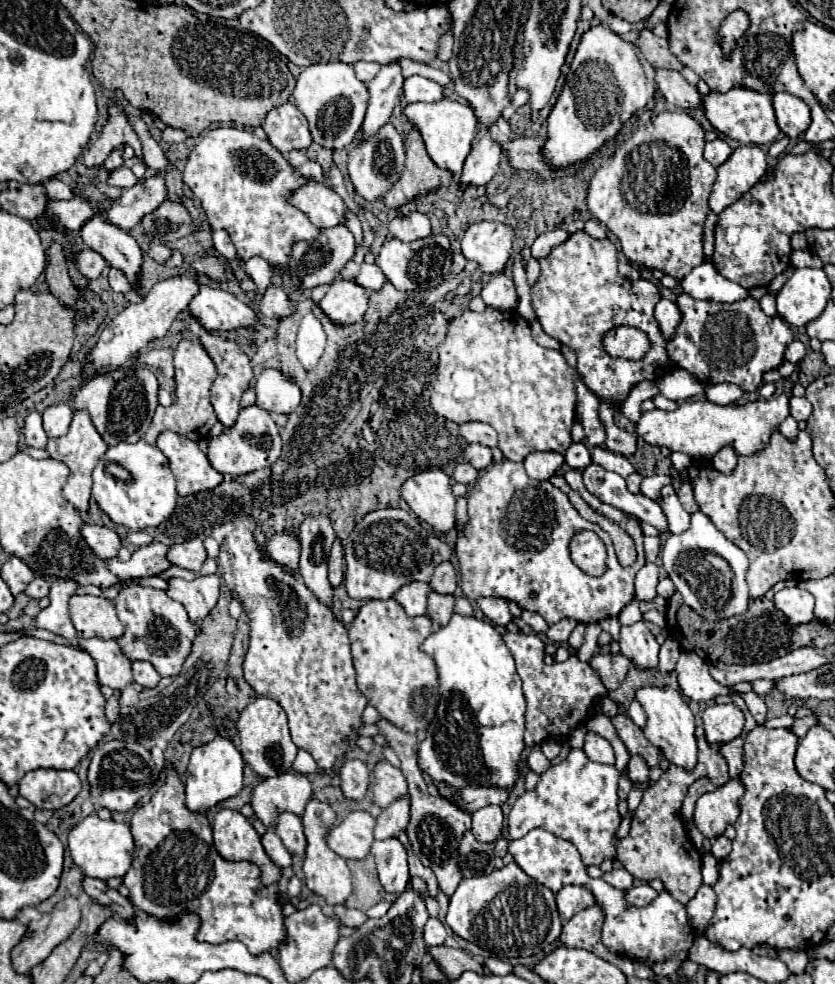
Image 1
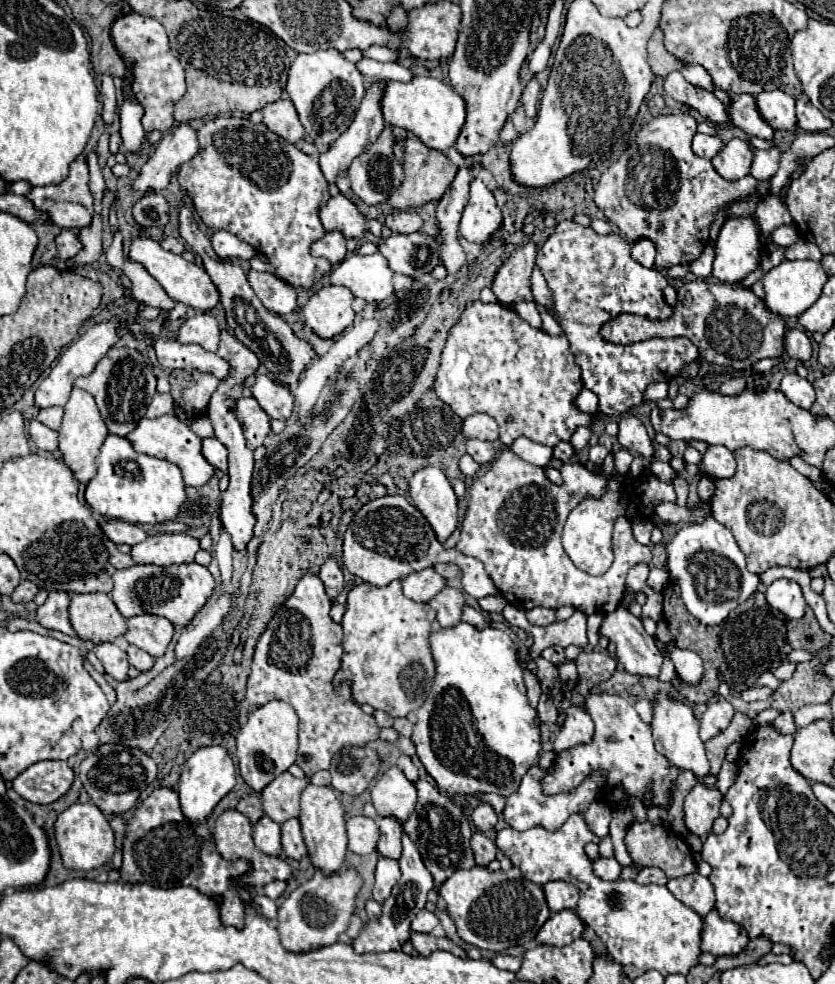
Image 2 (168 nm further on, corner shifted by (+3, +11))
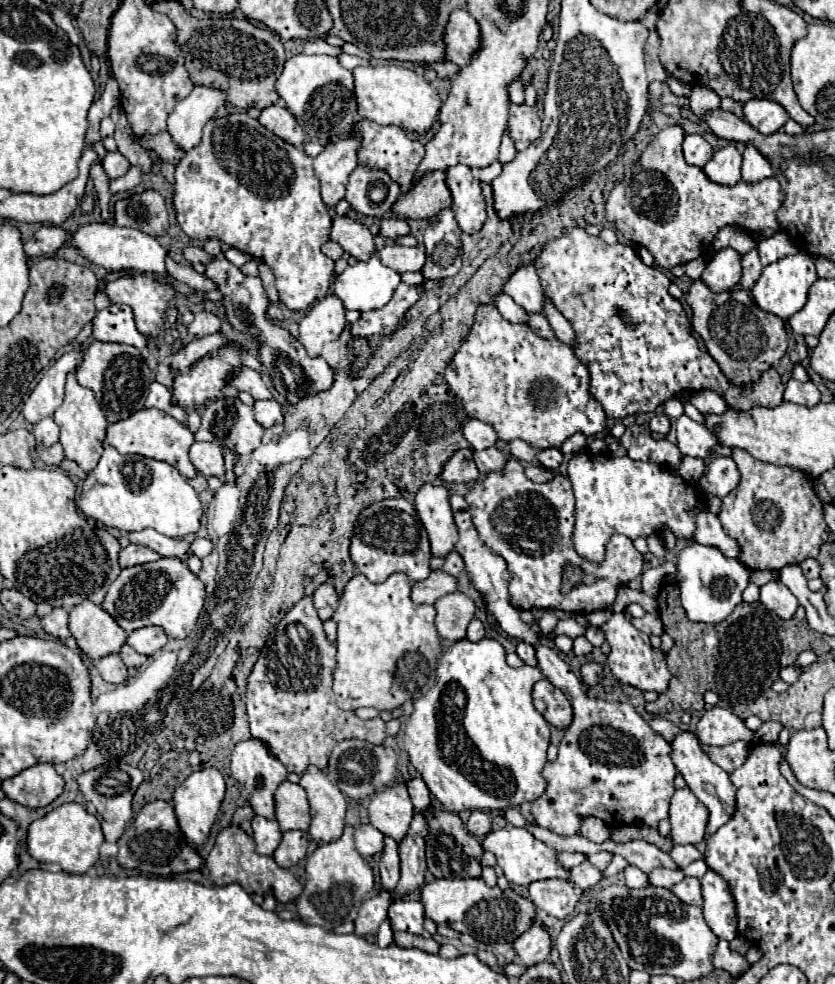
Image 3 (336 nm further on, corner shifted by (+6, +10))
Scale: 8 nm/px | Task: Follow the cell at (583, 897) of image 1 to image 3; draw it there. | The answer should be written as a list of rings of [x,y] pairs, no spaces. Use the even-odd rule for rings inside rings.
[[[564,879],[534,881],[528,887],[528,891],[530,891],[530,901],[536,905],[536,909],[556,919],[568,917],[574,911],[574,905],[578,903],[574,887]]]

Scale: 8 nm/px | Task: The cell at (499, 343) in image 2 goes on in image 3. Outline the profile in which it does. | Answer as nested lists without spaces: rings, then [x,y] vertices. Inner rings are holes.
[[[494,305],[478,307],[476,321],[466,343],[460,345],[458,353],[446,369],[446,381],[450,385],[450,391],[458,399],[462,399],[466,413],[492,425],[498,439],[506,443],[512,439],[522,439],[534,449],[560,449],[562,443],[574,433],[584,433],[586,437],[590,437],[604,431],[606,427],[606,413],[602,405],[588,393],[588,367],[574,355],[574,351],[558,339],[548,341],[538,337],[528,325],[514,325],[502,319]]]

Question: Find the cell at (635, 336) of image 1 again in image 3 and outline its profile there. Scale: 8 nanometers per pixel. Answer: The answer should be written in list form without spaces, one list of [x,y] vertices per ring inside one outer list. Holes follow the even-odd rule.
[[[694,281],[686,299],[694,311],[694,319],[692,319],[694,331],[704,339],[708,353],[714,357],[714,361],[718,363],[718,367],[722,369],[726,379],[730,379],[732,385],[746,387],[750,383],[756,383],[764,371],[774,367],[774,363],[778,363],[784,357],[786,347],[788,347],[788,335],[784,329],[784,321],[774,313],[762,311],[748,295],[746,295],[746,303],[744,303],[744,297],[742,297],[742,301],[738,301],[734,291],[726,291],[726,293],[718,295],[718,293],[712,293],[702,281]]]

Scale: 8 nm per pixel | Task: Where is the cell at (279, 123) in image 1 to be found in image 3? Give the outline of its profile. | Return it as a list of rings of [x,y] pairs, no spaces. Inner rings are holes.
[[[270,105],[260,113],[258,121],[268,131],[282,137],[284,141],[288,141],[288,143],[292,143],[296,147],[302,147],[302,141],[304,141],[306,133],[304,133],[304,129],[298,125],[298,121],[294,119],[294,115],[288,109],[284,109],[280,105]]]

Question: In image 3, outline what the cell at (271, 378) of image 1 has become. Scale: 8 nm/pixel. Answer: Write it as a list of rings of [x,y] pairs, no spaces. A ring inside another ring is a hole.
[[[256,401],[256,403],[254,403],[254,411],[256,411],[256,421],[258,421],[264,429],[270,429],[270,427],[274,427],[274,425],[284,423],[282,409],[280,409],[278,401]]]

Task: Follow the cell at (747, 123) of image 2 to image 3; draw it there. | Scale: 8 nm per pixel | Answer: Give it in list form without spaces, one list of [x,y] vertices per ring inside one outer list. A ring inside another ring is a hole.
[[[752,143],[746,145],[742,157],[744,157],[744,161],[742,161],[742,181],[756,183],[756,181],[762,181],[762,179],[774,175],[770,161],[764,155],[760,155],[760,151]]]

